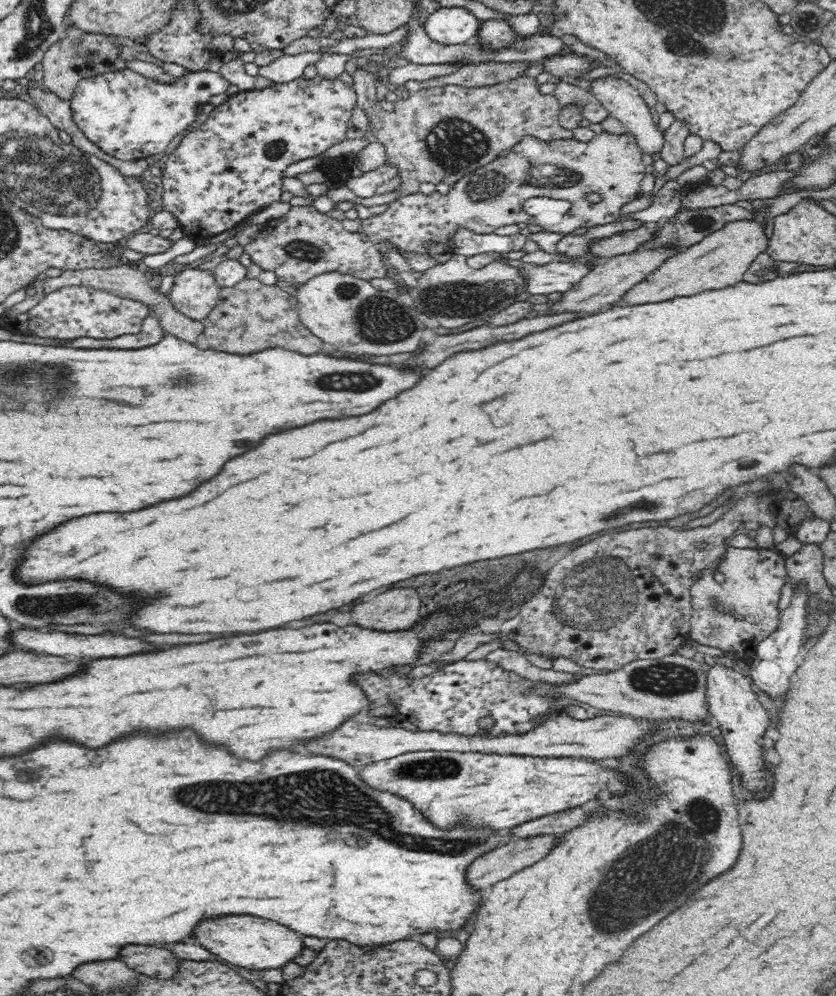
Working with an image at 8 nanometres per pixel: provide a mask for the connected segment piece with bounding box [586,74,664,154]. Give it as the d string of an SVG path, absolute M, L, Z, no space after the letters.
M610 74L592 79L586 88L601 102L601 105L606 108L609 114L620 120L626 130L634 135L642 151L652 154L662 148L664 144L663 133L652 123L649 107L642 99L640 92L633 85L630 85L628 81Z

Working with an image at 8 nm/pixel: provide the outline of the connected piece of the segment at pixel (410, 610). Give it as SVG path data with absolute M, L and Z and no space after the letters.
M392 588L352 608L350 620L376 630L404 630L418 622L420 596L416 588Z

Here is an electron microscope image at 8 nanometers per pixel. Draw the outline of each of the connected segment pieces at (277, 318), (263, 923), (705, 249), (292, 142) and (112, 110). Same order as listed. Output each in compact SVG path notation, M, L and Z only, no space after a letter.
M258 279L242 280L230 288L222 288L217 305L203 320L204 332L210 348L218 352L228 352L238 356L248 356L254 352L262 352L268 348L284 348L290 352L298 352L308 356L322 348L322 342L302 324L297 311L297 299L283 292L280 287L266 285Z
M250 914L204 918L200 920L200 924L194 926L192 938L196 944L203 946L218 960L231 962L248 970L284 967L284 964L289 963L304 946L298 932L274 920L266 920Z
M734 220L728 222L724 228L706 236L698 244L689 244L686 248L668 257L662 266L654 269L652 274L634 284L624 296L620 298L622 304L636 306L636 304L652 304L664 302L676 296L692 296L702 290L716 290L726 288L742 280L752 261L767 250L769 241L764 237L760 225L756 221Z
M316 76L309 81L298 77L296 80L292 80L292 82L287 82L286 84L274 83L271 87L265 89L240 91L228 97L223 104L216 106L200 128L185 135L180 144L177 144L175 150L168 154L168 158L166 158L164 164L163 174L160 177L162 179L162 211L172 214L177 220L178 226L185 234L185 237L196 245L198 245L199 241L208 240L212 236L235 228L251 214L257 213L276 200L280 200L283 184L282 178L290 164L304 160L305 158L316 157L318 154L322 154L325 150L328 150L330 146L334 146L334 144L338 144L344 140L348 121L356 107L356 95L353 87L348 87L348 85L342 83L338 78L336 80L324 80L321 76Z
M216 67L202 71L188 71L179 77L172 77L171 81L146 78L125 69L106 72L82 79L69 99L71 118L74 124L83 132L84 136L96 144L102 152L118 158L118 160L140 160L146 156L160 154L168 148L168 144L182 132L188 124L196 122L201 106L208 103L212 96L225 93L230 81L222 77Z

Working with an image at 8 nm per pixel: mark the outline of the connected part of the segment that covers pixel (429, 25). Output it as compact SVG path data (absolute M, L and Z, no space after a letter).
M440 7L422 20L432 40L444 45L472 42L480 32L484 20L465 7Z

